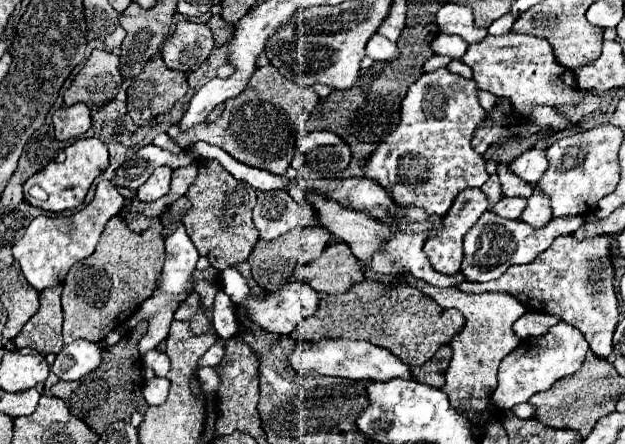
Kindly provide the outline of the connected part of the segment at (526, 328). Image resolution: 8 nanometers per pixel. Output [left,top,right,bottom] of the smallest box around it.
[513,313,559,339]

